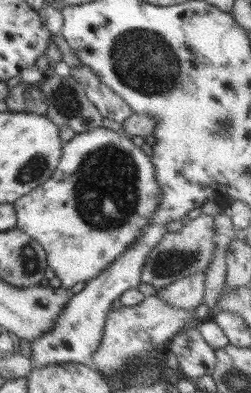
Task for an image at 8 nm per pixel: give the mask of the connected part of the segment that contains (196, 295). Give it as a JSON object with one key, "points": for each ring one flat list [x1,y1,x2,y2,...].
{"points":[[197,272,192,276,178,279,164,288,157,289,157,295,177,309,195,311,204,301,205,274]]}

